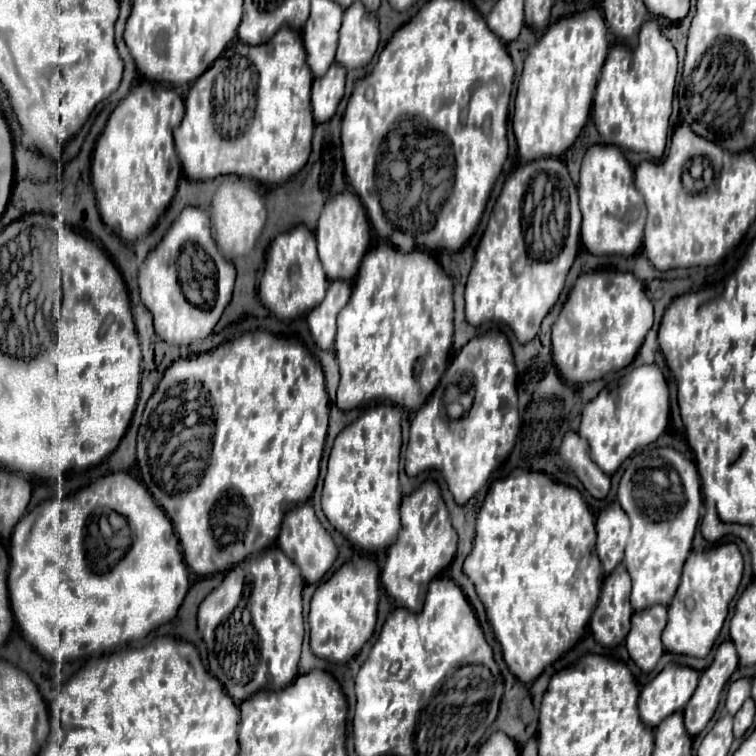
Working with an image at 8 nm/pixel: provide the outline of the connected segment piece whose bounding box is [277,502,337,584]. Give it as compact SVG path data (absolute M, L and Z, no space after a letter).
M311 502L295 504L295 508L291 508L291 512L287 512L277 542L283 548L283 552L287 552L287 556L291 556L291 560L295 560L295 564L299 564L301 576L309 584L319 582L337 558L337 546L335 546L333 538L327 534L327 530L321 526L321 522L317 520Z

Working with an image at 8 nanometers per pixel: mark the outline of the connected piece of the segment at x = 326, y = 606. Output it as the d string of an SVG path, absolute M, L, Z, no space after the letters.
M367 556L347 560L335 574L319 584L311 598L309 610L309 636L315 656L331 662L351 660L363 644L371 638L377 620L379 602L379 566Z

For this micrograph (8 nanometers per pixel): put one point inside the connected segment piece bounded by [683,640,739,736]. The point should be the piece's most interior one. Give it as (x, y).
(700, 709)

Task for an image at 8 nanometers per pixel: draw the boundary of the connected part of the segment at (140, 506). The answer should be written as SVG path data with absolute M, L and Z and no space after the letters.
M111 472L111 474L103 476L103 478L99 478L97 482L77 490L73 496L63 498L61 502L55 498L55 500L45 500L39 506L35 506L15 526L9 556L11 556L11 570L9 570L11 610L15 614L15 620L17 620L19 628L21 628L21 632L23 632L23 636L49 662L57 662L57 660L69 662L69 660L85 658L85 656L91 656L91 654L111 650L111 648L115 648L119 644L125 644L129 640L145 638L153 628L169 622L177 614L177 608L179 608L179 604L183 602L183 598L185 598L185 594L189 590L189 572L187 572L187 566L183 562L183 554L181 554L181 548L179 548L179 538L173 532L171 520L155 504L153 496L147 492L145 484L139 478L135 478L135 476L131 476L127 472Z

